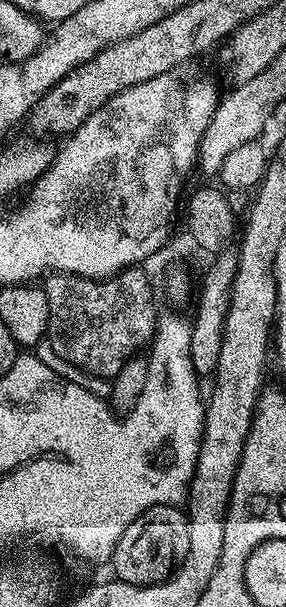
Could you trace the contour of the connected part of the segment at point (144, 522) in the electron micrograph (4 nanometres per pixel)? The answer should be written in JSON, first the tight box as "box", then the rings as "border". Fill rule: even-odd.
{"box":[111,505,189,587],"border":[[[155,505],[127,525],[113,550],[111,568],[120,582],[146,587],[148,583],[159,583],[172,575],[188,548],[189,520],[186,512],[180,506]]]}

